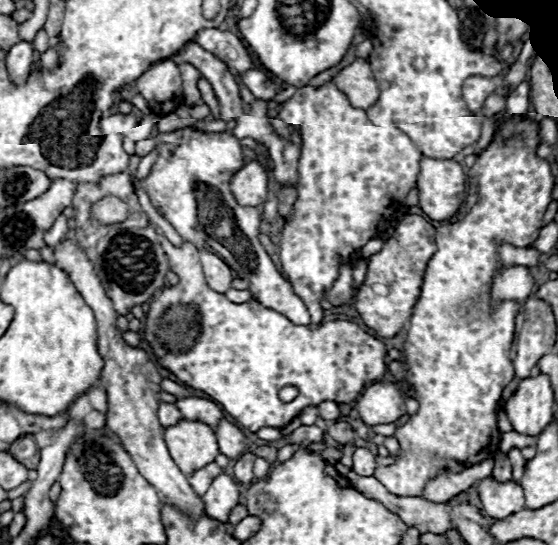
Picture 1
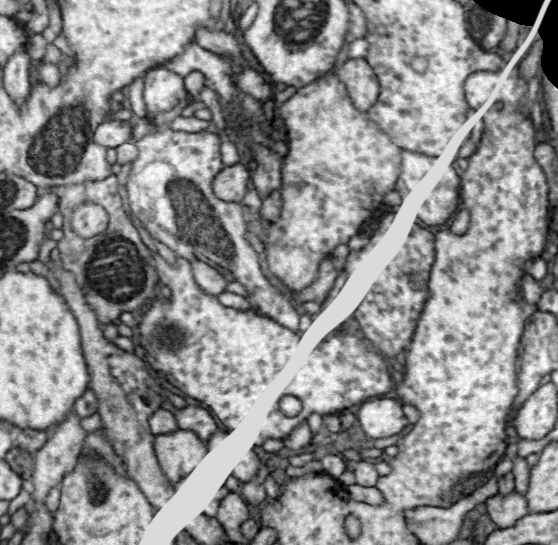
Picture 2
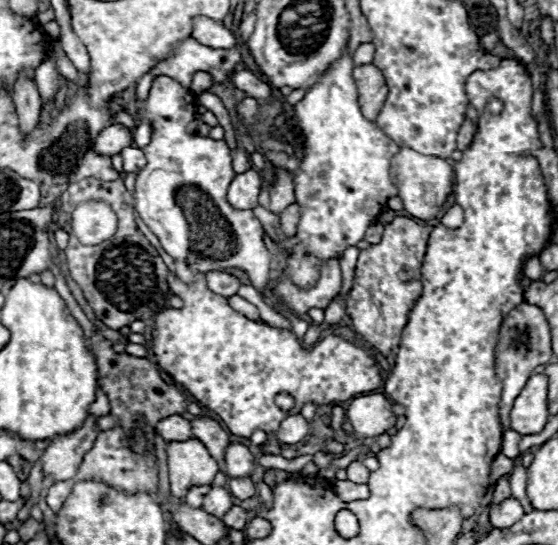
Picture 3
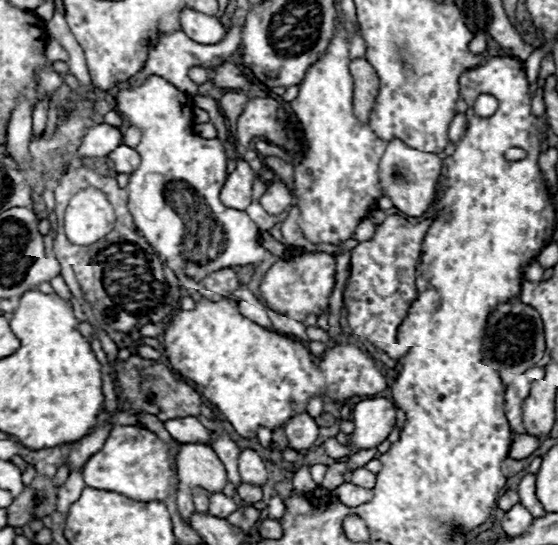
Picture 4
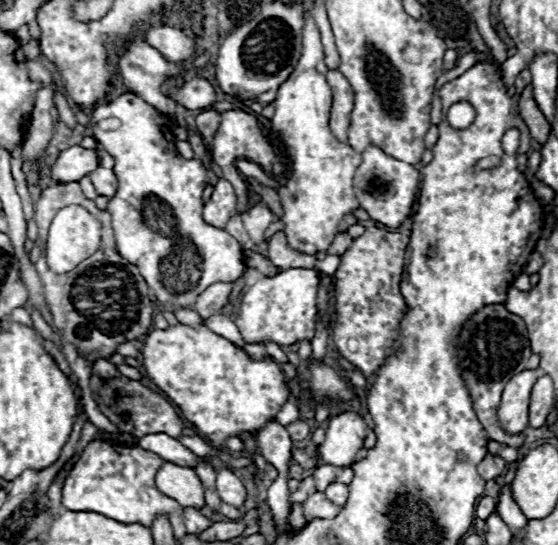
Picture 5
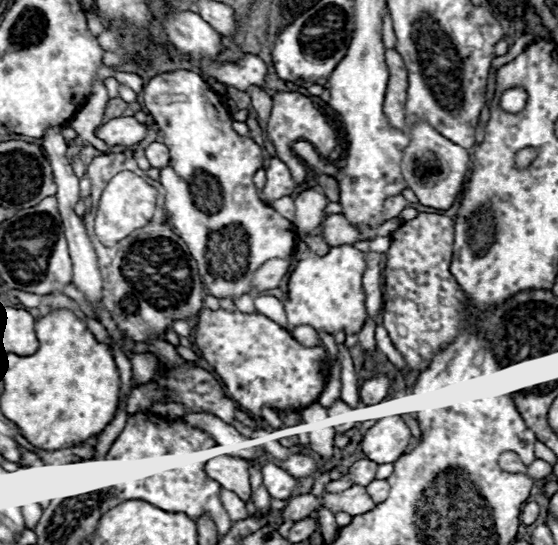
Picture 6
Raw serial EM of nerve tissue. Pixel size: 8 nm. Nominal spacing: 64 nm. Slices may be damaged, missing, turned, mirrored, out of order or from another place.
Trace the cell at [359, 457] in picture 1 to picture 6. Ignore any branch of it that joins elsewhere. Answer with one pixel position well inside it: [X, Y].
[379, 490]

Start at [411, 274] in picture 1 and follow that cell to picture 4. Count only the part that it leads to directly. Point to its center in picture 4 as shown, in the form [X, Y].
[383, 283]

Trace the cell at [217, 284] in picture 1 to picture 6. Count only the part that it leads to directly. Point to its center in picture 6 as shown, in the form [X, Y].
[269, 276]

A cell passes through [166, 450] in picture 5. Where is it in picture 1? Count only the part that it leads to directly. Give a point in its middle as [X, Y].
[170, 415]

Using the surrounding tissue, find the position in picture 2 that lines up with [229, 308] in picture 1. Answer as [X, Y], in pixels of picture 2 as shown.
[219, 315]

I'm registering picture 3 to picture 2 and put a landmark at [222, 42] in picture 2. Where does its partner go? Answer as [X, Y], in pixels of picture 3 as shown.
[223, 43]

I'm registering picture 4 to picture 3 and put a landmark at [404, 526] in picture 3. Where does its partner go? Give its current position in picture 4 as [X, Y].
[411, 528]

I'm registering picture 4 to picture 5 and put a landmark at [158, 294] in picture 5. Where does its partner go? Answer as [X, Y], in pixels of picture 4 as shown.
[175, 274]

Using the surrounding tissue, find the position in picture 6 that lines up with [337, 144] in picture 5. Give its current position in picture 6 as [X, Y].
[390, 125]

